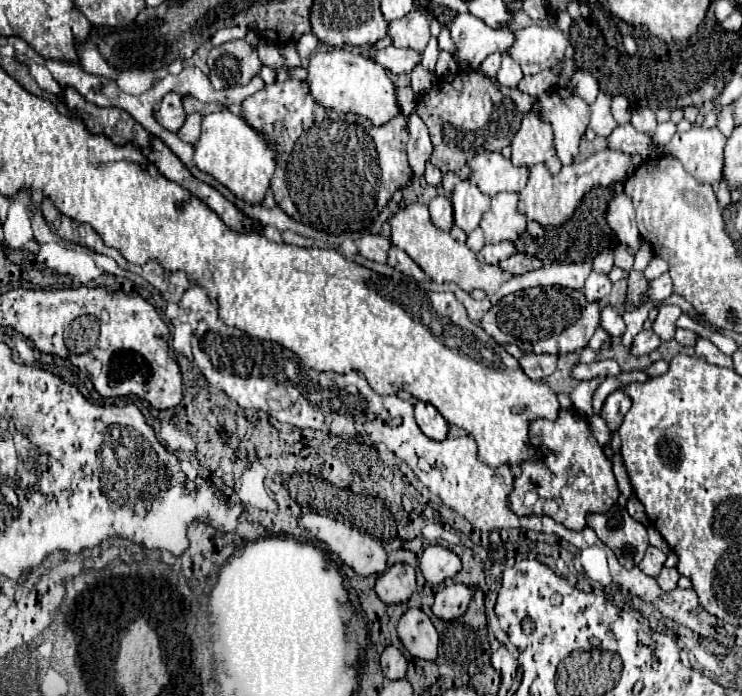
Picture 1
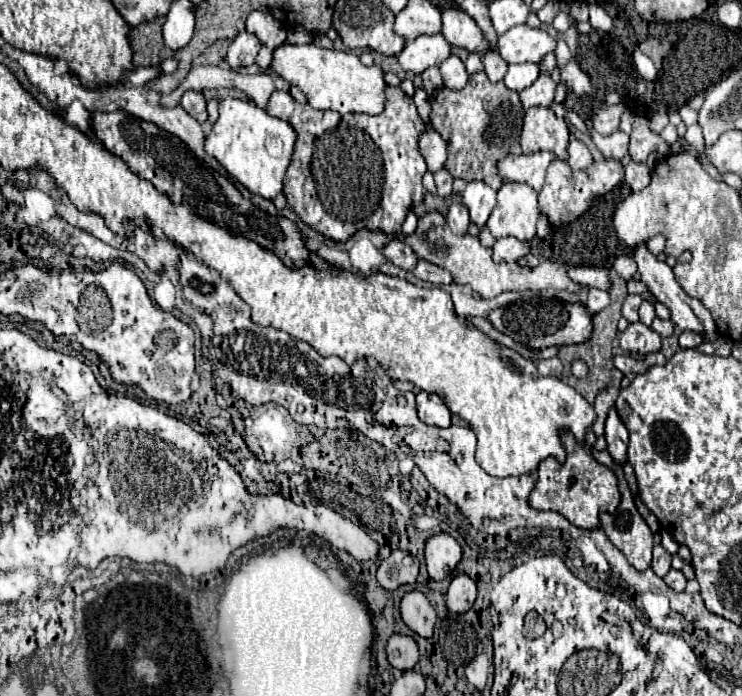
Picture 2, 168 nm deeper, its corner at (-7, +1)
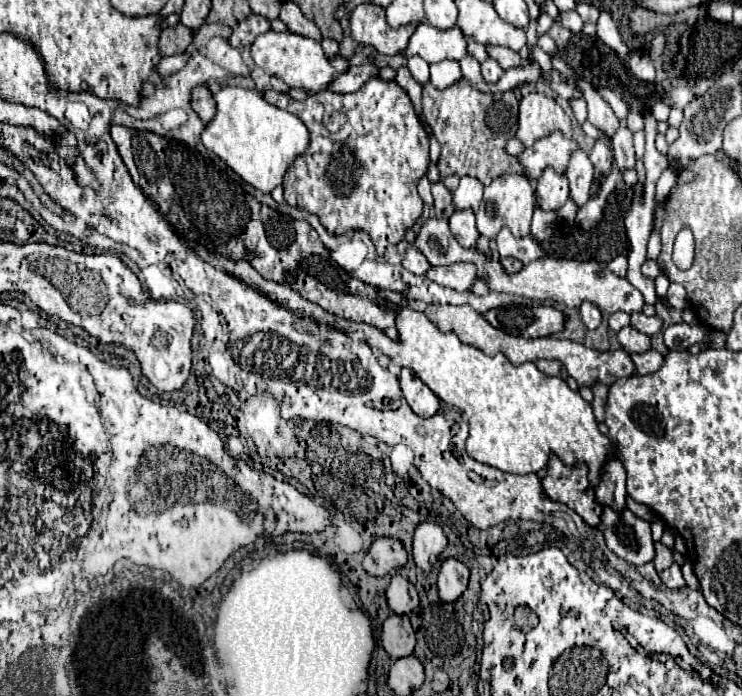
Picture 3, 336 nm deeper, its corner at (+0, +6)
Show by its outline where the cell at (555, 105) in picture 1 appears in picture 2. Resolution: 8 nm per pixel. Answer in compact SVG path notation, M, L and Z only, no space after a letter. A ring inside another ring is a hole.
M574 137L574 141L570 141L570 147L568 147L568 165L574 169L574 171L582 171L582 169L588 169L590 165L592 165L592 155L590 155L590 151L588 151L588 147L582 143L582 141L578 141L576 137Z

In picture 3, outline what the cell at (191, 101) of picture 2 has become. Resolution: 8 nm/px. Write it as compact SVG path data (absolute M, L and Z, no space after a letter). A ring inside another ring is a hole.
M195 86L191 90L191 108L203 122L209 122L215 116L215 102L207 86Z

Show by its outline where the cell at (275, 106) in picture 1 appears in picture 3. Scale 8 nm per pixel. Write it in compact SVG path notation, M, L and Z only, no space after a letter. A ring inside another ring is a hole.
M371 78L353 94L319 92L319 96L315 98L309 98L305 102L295 102L287 94L267 90L265 100L269 104L283 106L285 110L291 110L293 114L301 116L311 134L309 148L301 156L297 156L295 162L285 172L285 180L283 180L285 202L291 204L293 208L315 212L329 234L345 234L347 230L369 232L379 254L385 252L387 244L401 242L405 230L411 228L415 220L421 216L423 200L417 194L417 182L421 176L427 174L427 164L429 164L429 136L421 126L417 114L413 112L413 104L405 94L405 90L397 82Z

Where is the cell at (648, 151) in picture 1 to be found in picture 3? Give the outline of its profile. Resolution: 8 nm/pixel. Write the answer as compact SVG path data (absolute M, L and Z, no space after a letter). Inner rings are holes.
M599 136L595 140L595 148L593 152L589 154L593 166L595 166L595 178L601 178L609 168L611 168L611 162L613 162L613 150L609 146L609 136Z

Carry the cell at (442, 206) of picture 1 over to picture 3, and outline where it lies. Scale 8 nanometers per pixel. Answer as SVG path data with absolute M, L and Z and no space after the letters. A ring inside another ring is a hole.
M455 210L453 216L449 218L451 234L457 238L457 242L465 248L475 246L477 242L477 228L475 228L475 214L471 210Z

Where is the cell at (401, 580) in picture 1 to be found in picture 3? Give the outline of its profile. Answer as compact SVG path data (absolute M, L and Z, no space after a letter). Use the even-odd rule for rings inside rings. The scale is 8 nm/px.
M377 538L369 548L363 568L371 576L385 576L407 564L407 552L395 538Z

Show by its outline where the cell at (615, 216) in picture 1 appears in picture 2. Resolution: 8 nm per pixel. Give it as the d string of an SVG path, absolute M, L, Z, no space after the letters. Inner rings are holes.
M640 243L638 247L636 247L636 253L634 253L634 261L636 261L636 265L638 265L638 273L640 273L640 281L642 283L646 283L646 287L654 293L654 297L656 297L656 301L660 301L660 303L664 303L668 309L670 309L670 313L672 313L672 321L682 329L682 331L694 331L694 333L704 333L706 335L706 339L708 341L716 341L716 337L718 337L718 329L716 329L716 325L714 325L714 319L712 319L712 315L710 315L710 311L698 301L698 299L694 299L694 297L688 297L682 289L680 289L680 285L678 285L678 281L674 279L674 273L672 273L672 267L668 265L668 263L664 263L664 261L658 261L648 249L646 249L646 245L644 243Z

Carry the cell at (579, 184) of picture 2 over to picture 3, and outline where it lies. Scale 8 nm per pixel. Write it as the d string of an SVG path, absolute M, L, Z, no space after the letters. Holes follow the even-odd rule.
M545 168L541 178L537 180L535 198L541 210L559 210L569 198L569 182L565 174L557 174L551 168Z

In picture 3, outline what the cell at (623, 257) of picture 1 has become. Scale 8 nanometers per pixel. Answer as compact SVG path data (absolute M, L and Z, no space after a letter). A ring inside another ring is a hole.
M617 256L617 258L613 258L613 260L607 264L607 268L609 268L613 274L625 278L625 274L627 274L627 256Z

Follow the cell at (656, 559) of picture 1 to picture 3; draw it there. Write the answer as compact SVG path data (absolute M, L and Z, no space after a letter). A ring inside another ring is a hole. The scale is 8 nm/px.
M655 542L655 558L653 558L653 564L655 564L655 570L661 572L665 568L671 566L671 550L667 546L663 546L661 542Z

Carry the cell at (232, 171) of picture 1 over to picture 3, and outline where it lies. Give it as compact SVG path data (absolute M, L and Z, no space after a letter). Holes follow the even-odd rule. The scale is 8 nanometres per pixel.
M223 86L213 96L213 100L217 106L217 114L201 134L205 148L215 152L255 190L271 192L283 182L283 174L295 160L295 156L307 150L309 132L305 124L295 114L265 102L261 92L257 90Z

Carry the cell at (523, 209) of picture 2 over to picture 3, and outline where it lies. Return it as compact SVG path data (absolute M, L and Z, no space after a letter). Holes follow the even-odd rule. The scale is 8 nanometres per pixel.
M523 174L499 176L489 186L485 186L483 204L479 206L479 212L475 214L477 230L481 236L487 236L487 238L495 238L501 228L509 228L513 232L513 236L517 236L517 238L529 236L533 210L535 210L535 196L533 196L533 188L531 188L529 180Z

